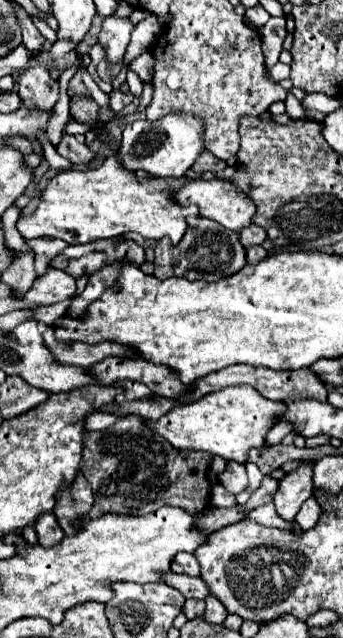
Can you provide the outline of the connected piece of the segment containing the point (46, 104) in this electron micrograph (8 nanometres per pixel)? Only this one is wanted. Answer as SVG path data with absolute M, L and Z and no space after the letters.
M29 66L17 74L17 94L21 106L49 112L59 96L59 84L49 78L43 66Z

